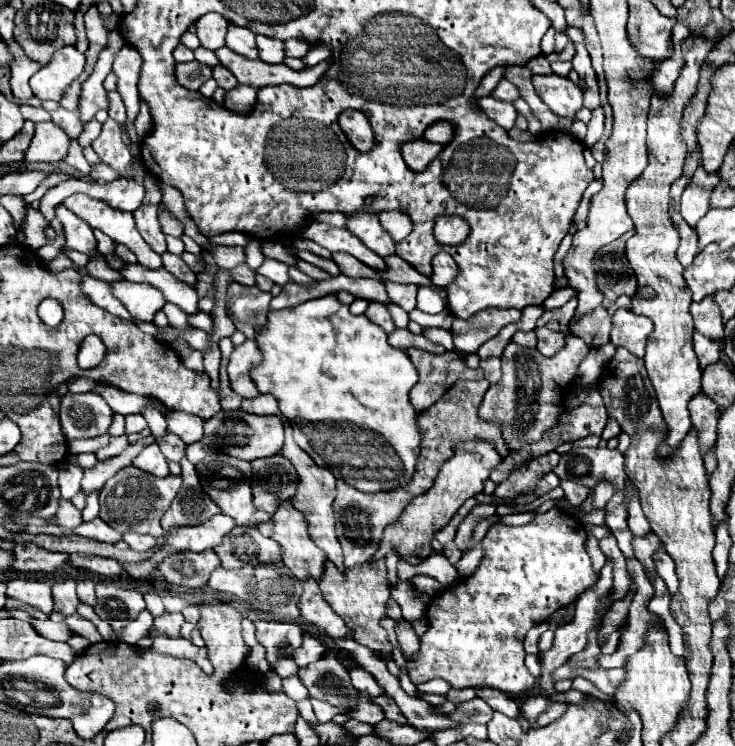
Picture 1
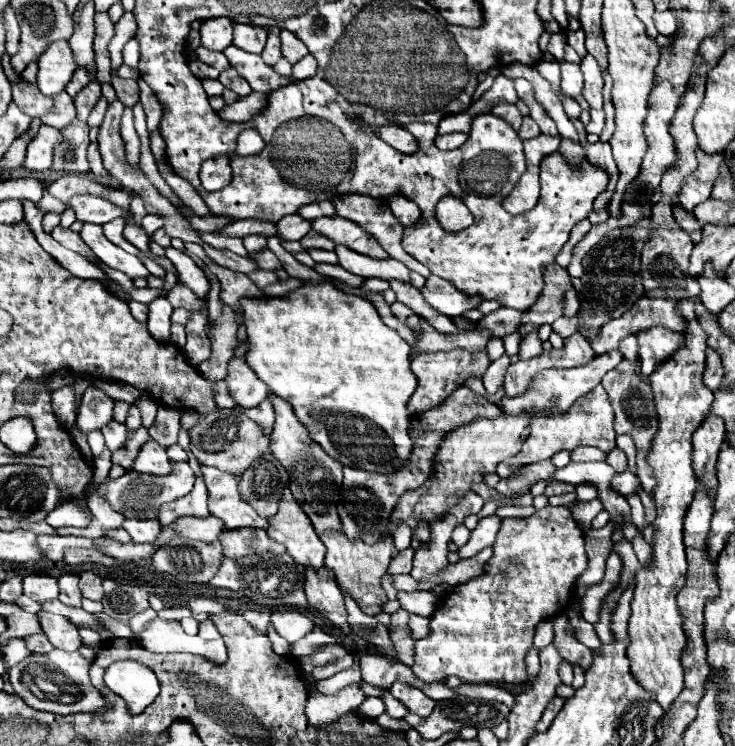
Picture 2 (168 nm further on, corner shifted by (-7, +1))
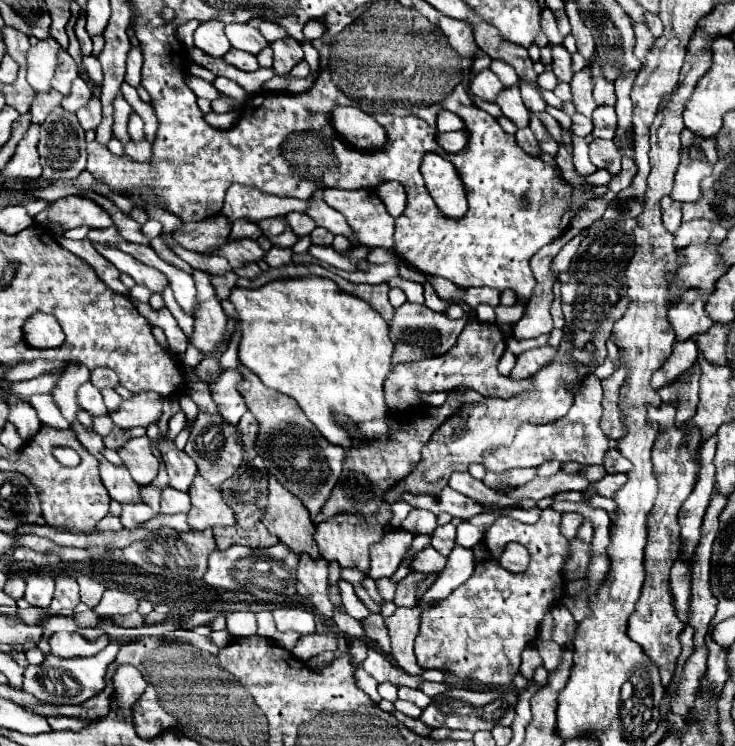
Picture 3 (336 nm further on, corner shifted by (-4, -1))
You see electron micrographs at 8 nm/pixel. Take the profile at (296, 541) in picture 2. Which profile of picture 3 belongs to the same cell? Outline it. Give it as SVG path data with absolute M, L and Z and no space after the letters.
M277 481L269 483L269 503L261 521L269 533L279 537L295 555L307 553L319 559L319 549L313 539L315 525L309 519L309 511L305 511L305 505Z

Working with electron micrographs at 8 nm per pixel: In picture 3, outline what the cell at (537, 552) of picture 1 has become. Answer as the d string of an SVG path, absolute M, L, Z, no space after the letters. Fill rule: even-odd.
M549 507L535 525L499 517L485 531L483 543L491 559L477 563L475 573L449 599L431 603L421 615L419 635L415 637L415 655L421 669L441 669L459 679L477 679L495 687L511 685L519 671L521 651L537 639L545 613L565 595L563 565L569 559L569 539L563 537L559 525L561 513ZM509 541L521 543L531 553L531 565L525 573L509 573L497 563Z

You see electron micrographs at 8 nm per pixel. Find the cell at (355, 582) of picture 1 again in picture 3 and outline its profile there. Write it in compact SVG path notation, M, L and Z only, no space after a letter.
M387 503L381 505L381 511L377 511L373 519L357 519L357 515L337 515L337 519L327 519L319 523L315 531L315 541L321 551L321 557L327 561L337 561L343 569L357 569L361 573L367 573L369 549L373 543L383 539L387 523L391 523L391 509Z

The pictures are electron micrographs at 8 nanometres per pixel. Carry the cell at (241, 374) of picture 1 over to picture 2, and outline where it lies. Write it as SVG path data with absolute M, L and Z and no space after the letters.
M234 357L228 363L226 383L228 383L228 393L236 401L238 409L252 409L268 395L268 387L246 365L244 357Z

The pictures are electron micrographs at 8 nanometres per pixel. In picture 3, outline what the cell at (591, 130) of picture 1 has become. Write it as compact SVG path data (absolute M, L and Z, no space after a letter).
M575 113L571 119L573 119L573 133L575 133L575 135L579 135L579 137L591 135L591 131L593 131L593 121L591 121L589 117L585 117L585 115L581 115L581 113Z

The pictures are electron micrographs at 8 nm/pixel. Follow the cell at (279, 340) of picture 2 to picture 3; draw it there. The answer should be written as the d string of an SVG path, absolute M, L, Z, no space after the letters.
M299 277L299 279L283 279L283 281L273 281L267 283L259 289L241 289L235 287L231 291L231 303L237 309L237 315L241 319L241 343L239 343L239 361L241 365L249 367L267 387L277 389L279 393L285 393L289 397L293 397L299 407L303 409L303 413L307 415L307 419L319 429L319 433L327 439L333 441L335 445L341 445L343 449L351 447L359 447L363 443L373 443L375 437L381 435L389 435L389 409L385 403L385 379L393 369L391 363L391 355L393 355L393 341L389 337L389 325L385 323L385 319L381 315L377 315L377 311L373 307L369 307L369 303L365 303L363 299L343 293L339 291L339 287L331 281L331 279L323 279L323 277Z

